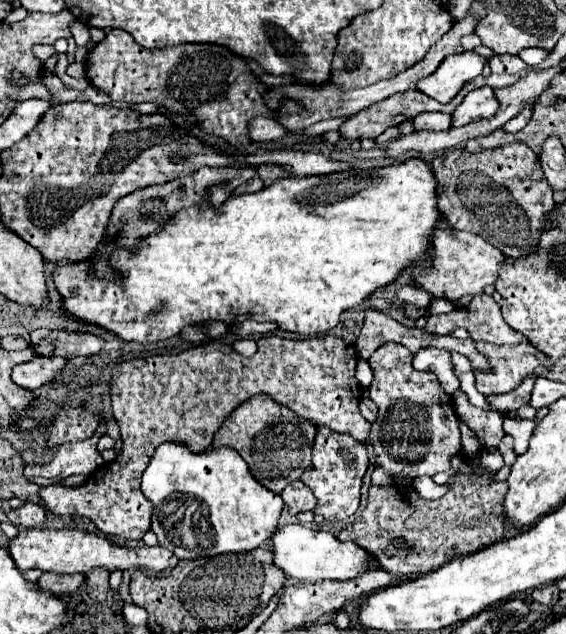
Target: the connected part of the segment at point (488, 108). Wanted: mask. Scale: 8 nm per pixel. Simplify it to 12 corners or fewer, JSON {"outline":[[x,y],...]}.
{"outline":[[476,88],[454,110],[452,126],[490,118],[500,102],[494,88]]}

